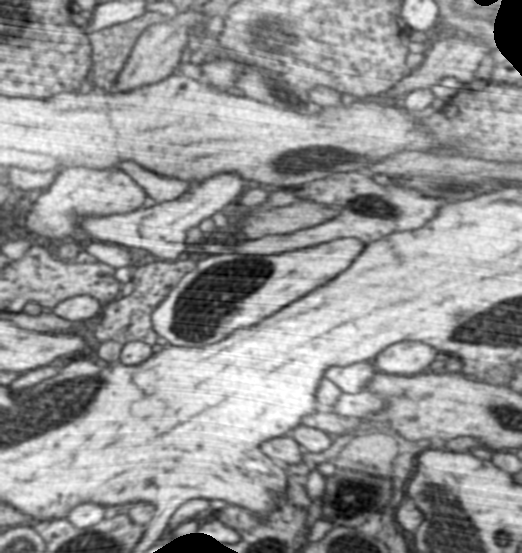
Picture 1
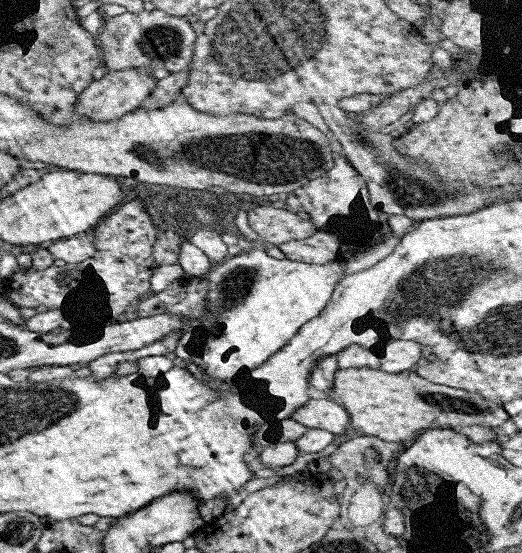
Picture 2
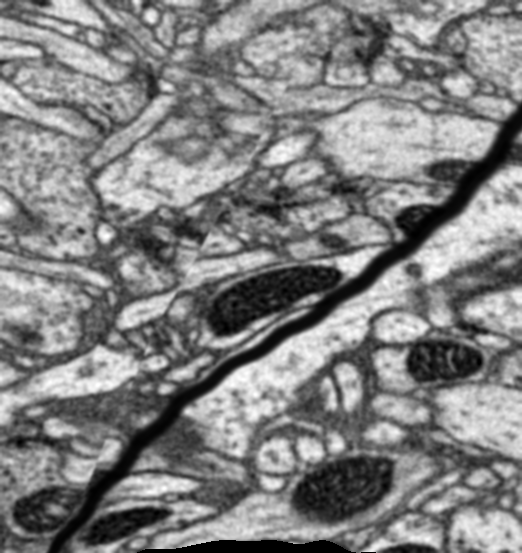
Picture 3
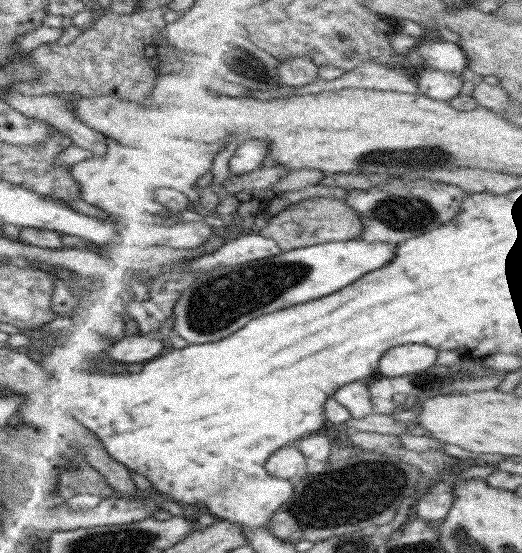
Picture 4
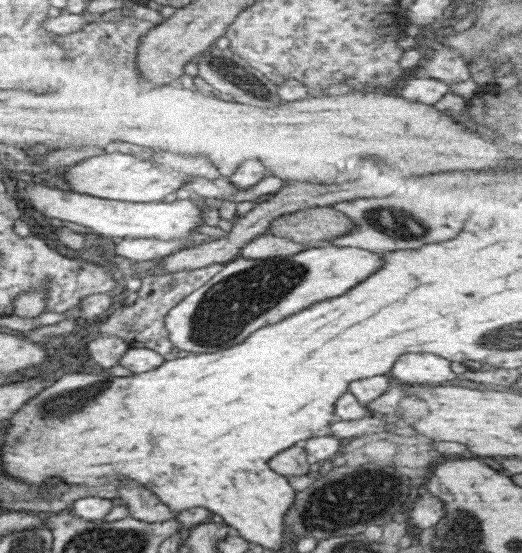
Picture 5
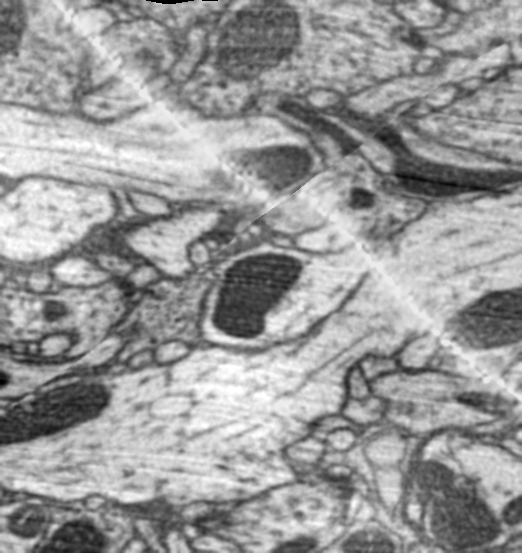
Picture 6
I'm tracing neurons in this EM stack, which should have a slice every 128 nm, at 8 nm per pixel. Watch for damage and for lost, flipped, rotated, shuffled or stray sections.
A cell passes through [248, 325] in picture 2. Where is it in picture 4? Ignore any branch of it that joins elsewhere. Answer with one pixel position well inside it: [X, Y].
[219, 301]

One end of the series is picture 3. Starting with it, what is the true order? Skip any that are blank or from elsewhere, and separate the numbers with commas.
3, 4, 5, 1, 6, 2

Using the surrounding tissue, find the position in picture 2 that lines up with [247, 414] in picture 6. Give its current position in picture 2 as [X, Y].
[224, 427]

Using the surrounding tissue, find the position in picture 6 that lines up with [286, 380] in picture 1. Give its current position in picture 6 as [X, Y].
[327, 384]

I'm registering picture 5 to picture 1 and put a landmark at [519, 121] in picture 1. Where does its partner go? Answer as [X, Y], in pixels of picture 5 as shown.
[521, 125]

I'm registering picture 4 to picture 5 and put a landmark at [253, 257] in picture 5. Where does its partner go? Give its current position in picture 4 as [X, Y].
[243, 255]

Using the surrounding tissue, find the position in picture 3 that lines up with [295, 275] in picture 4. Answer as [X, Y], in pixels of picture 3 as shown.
[316, 277]

